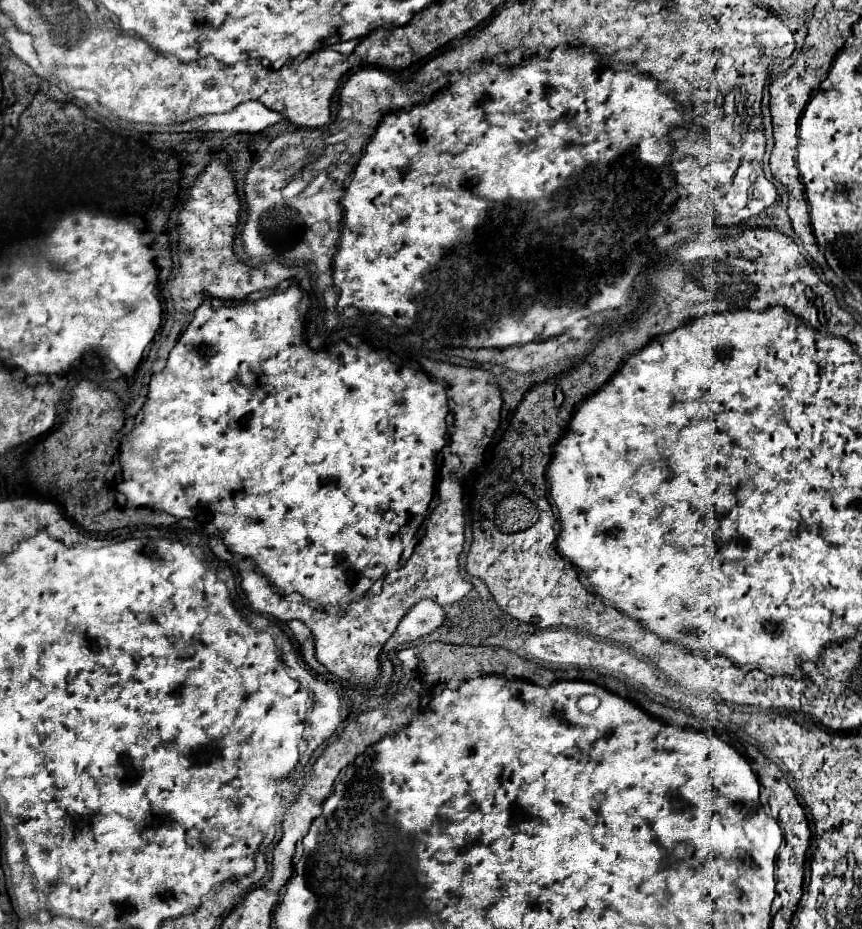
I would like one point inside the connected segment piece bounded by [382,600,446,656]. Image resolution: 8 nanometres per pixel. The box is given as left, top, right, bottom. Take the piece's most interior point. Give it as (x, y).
(422, 619)

